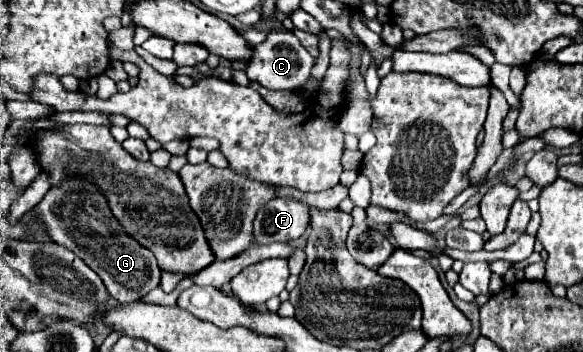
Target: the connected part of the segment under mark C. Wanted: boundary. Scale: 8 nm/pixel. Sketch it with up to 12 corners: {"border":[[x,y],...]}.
{"border":[[289,31],[253,47],[249,81],[297,91],[313,57]]}

